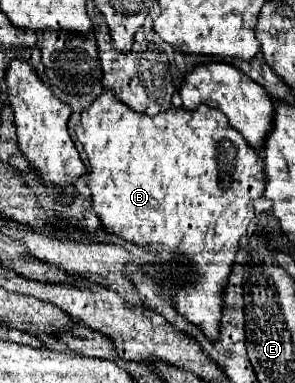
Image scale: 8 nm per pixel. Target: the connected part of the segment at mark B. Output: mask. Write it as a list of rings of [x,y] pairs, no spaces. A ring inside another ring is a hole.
[[[105,89],[87,109],[83,109],[75,133],[89,159],[87,185],[101,225],[123,239],[153,245],[155,249],[163,247],[165,255],[157,257],[157,261],[165,261],[167,253],[179,247],[193,265],[193,285],[187,291],[179,291],[175,305],[179,313],[201,327],[207,337],[217,339],[223,309],[221,291],[227,283],[227,275],[231,273],[239,241],[247,235],[247,229],[255,219],[253,201],[261,197],[265,189],[263,163],[257,149],[247,145],[243,135],[229,125],[227,117],[219,109],[201,105],[195,111],[187,111],[179,107],[149,117],[123,105],[111,89]]]

